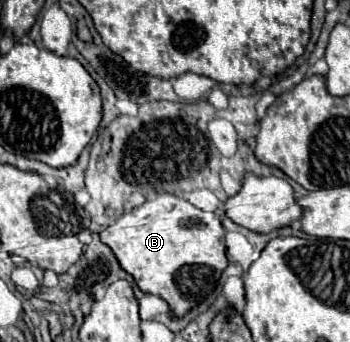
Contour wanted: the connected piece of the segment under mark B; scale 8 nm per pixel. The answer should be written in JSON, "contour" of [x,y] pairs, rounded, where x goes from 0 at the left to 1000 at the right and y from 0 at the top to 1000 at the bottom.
{"contour":[[[460,564],[426,588],[414,588],[403,605],[386,605],[363,623],[351,623],[323,658],[311,658],[300,675],[289,675],[289,705],[306,711],[329,751],[340,757],[346,781],[380,804],[386,827],[409,857],[454,863],[466,868],[489,909],[517,927],[557,892],[569,892],[586,868],[597,868],[649,781],[643,751],[643,670],[614,623],[586,623],[563,605],[551,605],[534,582]]]}

